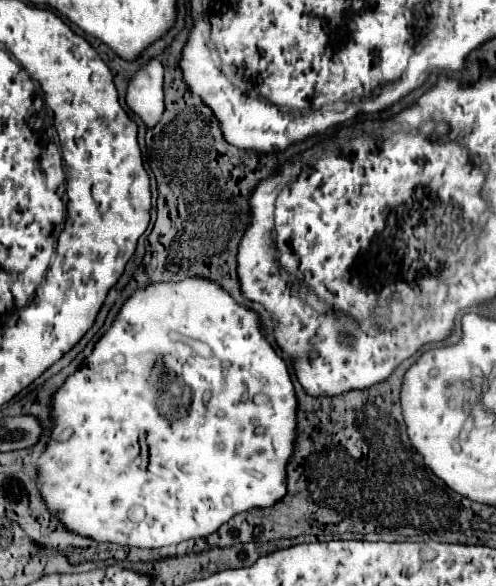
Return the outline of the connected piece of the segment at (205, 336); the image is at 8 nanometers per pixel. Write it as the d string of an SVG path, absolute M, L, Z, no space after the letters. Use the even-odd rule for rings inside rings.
M191 276L181 282L151 282L145 288L137 288L121 306L111 328L97 340L83 366L71 374L51 396L49 414L53 424L49 434L51 440L35 466L37 492L43 498L49 514L63 528L99 544L111 542L119 546L153 550L175 546L193 538L207 538L237 514L253 508L271 508L287 494L287 466L293 458L297 440L297 396L289 368L267 342L259 314L243 304L237 304L235 298L211 278ZM207 390L211 392L211 400L205 406L203 394Z

